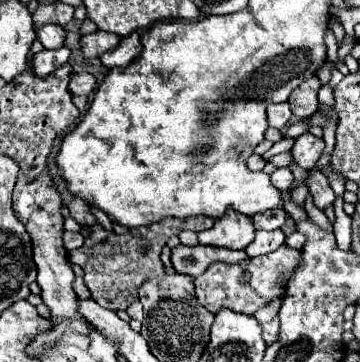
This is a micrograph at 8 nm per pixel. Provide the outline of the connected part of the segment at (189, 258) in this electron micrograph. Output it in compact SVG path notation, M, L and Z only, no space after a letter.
M177 245L171 251L171 261L173 261L175 271L183 273L183 275L191 275L191 277L197 277L199 273L203 273L215 261L239 263L239 261L247 261L247 259L249 257L245 251L231 251L231 249L205 247L205 245L195 245L195 247Z

